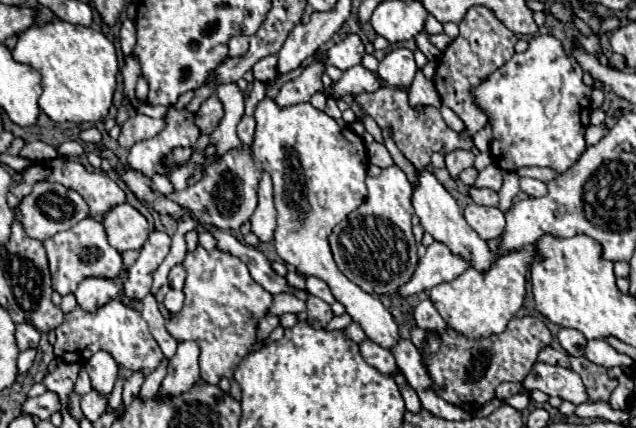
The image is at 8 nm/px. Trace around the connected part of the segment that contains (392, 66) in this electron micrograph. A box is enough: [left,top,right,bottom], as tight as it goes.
[378,47,416,89]

